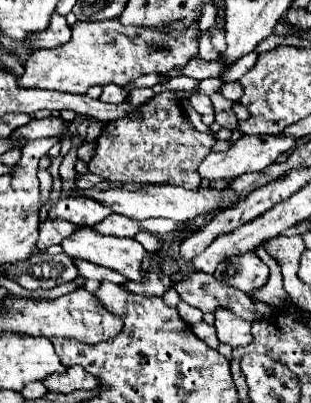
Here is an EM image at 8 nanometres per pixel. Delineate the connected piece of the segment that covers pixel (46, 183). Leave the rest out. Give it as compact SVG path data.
M39 170L37 176L40 182L40 201L45 204L52 190L53 178L48 170Z

